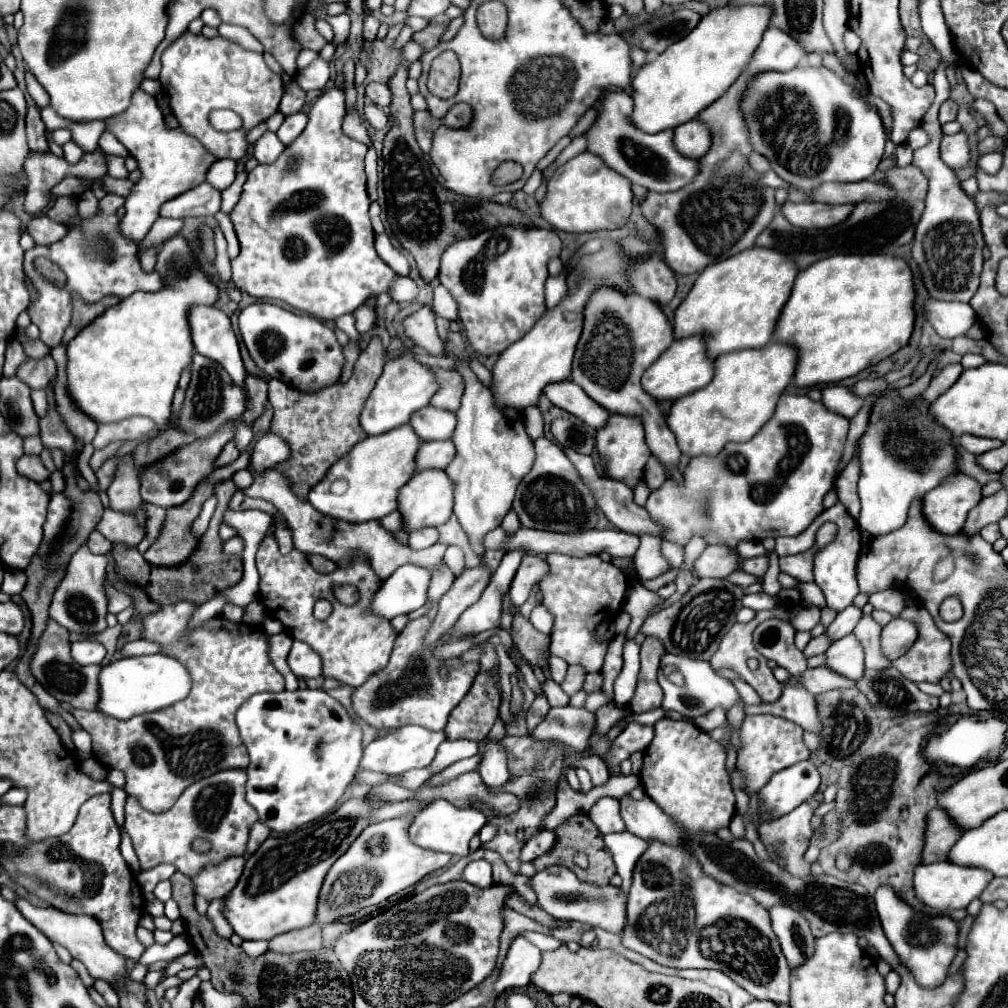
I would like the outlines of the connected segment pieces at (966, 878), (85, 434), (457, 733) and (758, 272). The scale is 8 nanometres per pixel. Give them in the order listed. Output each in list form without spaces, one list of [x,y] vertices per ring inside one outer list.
[[[935,862],[929,866],[915,868],[913,890],[915,890],[915,896],[923,904],[937,910],[939,914],[949,914],[951,910],[965,908],[971,900],[975,900],[981,894],[981,890],[989,884],[991,878],[993,876],[981,868],[965,868],[965,866],[957,866],[951,862]]]
[[[59,344],[51,350],[51,356],[57,362],[57,384],[55,384],[55,400],[57,400],[57,412],[61,414],[67,430],[75,436],[81,444],[91,444],[97,432],[97,424],[91,418],[85,418],[85,414],[77,414],[73,406],[69,406],[69,398],[65,398],[65,344]]]
[[[479,670],[469,694],[451,710],[445,734],[449,740],[469,738],[483,740],[499,716],[501,690],[491,672]]]
[[[749,248],[729,260],[707,266],[697,276],[687,298],[675,310],[675,340],[701,334],[707,346],[705,352],[711,360],[727,352],[769,344],[773,326],[791,294],[795,276],[797,268],[785,258],[785,254],[761,248]]]

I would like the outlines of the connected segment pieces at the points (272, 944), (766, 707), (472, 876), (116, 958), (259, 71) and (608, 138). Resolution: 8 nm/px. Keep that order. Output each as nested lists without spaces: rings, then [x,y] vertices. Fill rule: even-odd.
[[[311,924],[301,930],[291,930],[285,932],[273,940],[269,940],[269,950],[277,954],[293,954],[293,952],[303,952],[303,950],[319,950],[321,942],[321,926]]]
[[[789,686],[783,690],[781,698],[773,704],[748,705],[745,706],[746,715],[751,714],[775,714],[783,716],[795,724],[799,724],[803,730],[811,730],[817,734],[821,730],[821,720],[817,718],[815,708],[815,696],[809,694],[801,686]]]
[[[477,860],[475,864],[467,864],[462,878],[467,882],[471,882],[473,886],[479,886],[479,888],[489,888],[489,886],[493,886],[491,866],[489,866],[485,860]]]
[[[19,898],[15,900],[15,906],[17,910],[35,926],[39,928],[51,942],[57,942],[61,946],[65,946],[73,958],[81,960],[89,974],[93,978],[101,978],[101,980],[107,980],[107,982],[115,982],[123,976],[125,972],[125,956],[117,954],[115,950],[111,950],[107,946],[107,942],[103,940],[103,932],[101,932],[101,926],[95,918],[87,916],[87,914],[69,914],[69,912],[61,912],[53,906],[33,906],[29,900],[25,898]]]
[[[185,32],[163,52],[163,68],[159,82],[169,98],[171,112],[175,114],[179,128],[185,134],[195,136],[203,148],[215,158],[241,160],[247,154],[247,142],[243,130],[249,130],[265,122],[277,112],[279,100],[283,96],[283,80],[273,74],[263,56],[243,50],[239,44],[229,42],[221,36],[205,38],[201,34]],[[213,110],[235,110],[243,118],[243,130],[219,132],[209,124],[209,114]]]
[[[623,90],[605,92],[599,100],[599,114],[585,132],[587,152],[597,154],[611,170],[623,174],[633,184],[645,186],[647,190],[673,192],[689,184],[693,180],[693,174],[697,174],[697,160],[689,160],[675,150],[673,130],[665,130],[659,134],[645,134],[637,130],[629,122],[631,110],[633,100],[627,92]]]

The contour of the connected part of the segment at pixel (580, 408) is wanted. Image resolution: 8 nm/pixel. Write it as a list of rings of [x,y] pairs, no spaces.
[[[557,382],[545,388],[545,396],[559,408],[567,410],[569,414],[581,418],[587,426],[601,430],[607,426],[611,412],[605,410],[603,406],[599,406],[593,398],[589,398],[585,394],[585,390],[581,390],[581,386],[577,386],[575,382]]]

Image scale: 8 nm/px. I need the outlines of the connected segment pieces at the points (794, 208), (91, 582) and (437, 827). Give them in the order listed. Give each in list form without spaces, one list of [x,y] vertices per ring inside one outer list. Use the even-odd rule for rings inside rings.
[[[785,202],[781,208],[781,214],[789,218],[793,226],[801,228],[825,228],[825,226],[835,226],[841,222],[841,218],[849,216],[849,210],[853,206],[829,206],[829,204],[819,204],[819,202]]]
[[[81,544],[79,550],[71,556],[63,580],[57,584],[53,602],[49,608],[49,616],[59,622],[63,628],[79,634],[97,634],[107,628],[105,616],[107,616],[107,598],[103,592],[103,580],[105,580],[105,566],[107,558],[93,554],[87,544]]]
[[[435,800],[431,802],[427,808],[419,810],[413,818],[411,818],[411,826],[409,826],[409,838],[427,850],[435,850],[435,852],[447,852],[453,856],[467,856],[469,854],[469,840],[483,828],[483,824],[487,822],[487,818],[473,808],[455,808],[451,802],[447,800]],[[465,820],[475,820],[477,824],[463,824]]]

